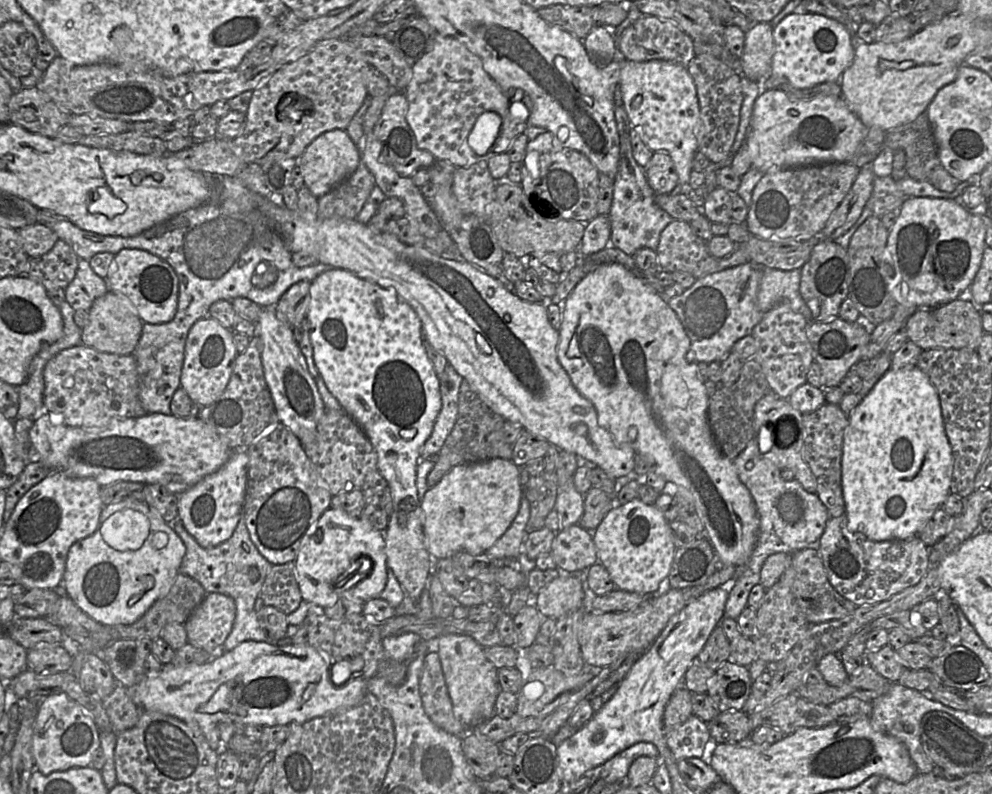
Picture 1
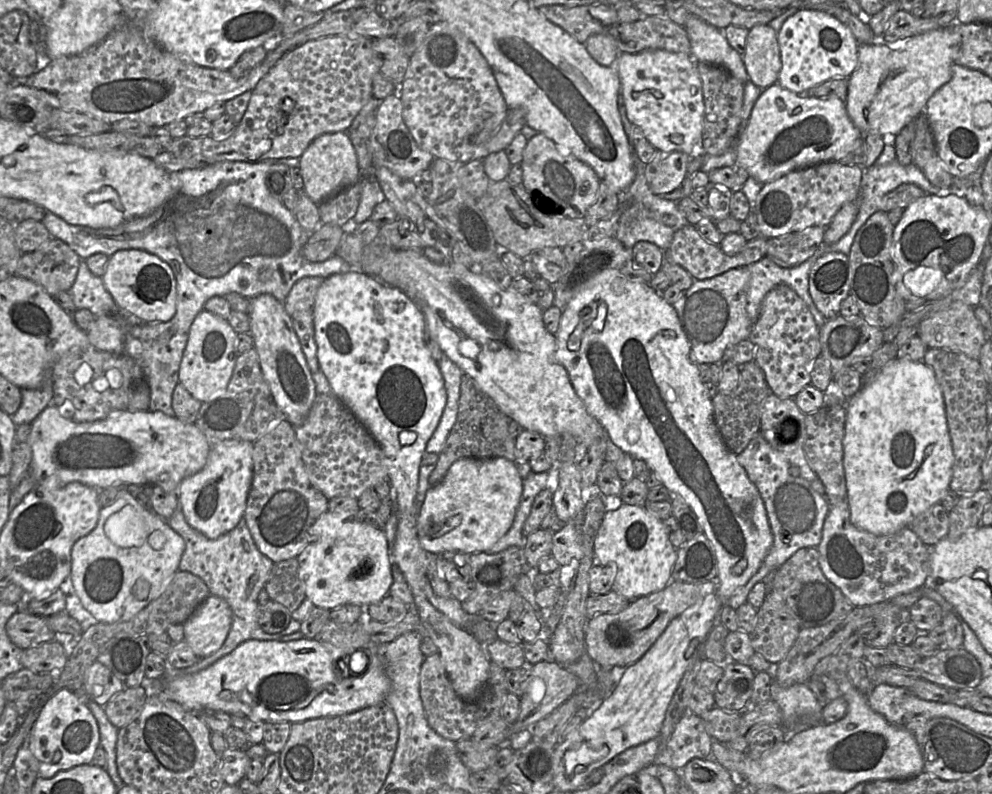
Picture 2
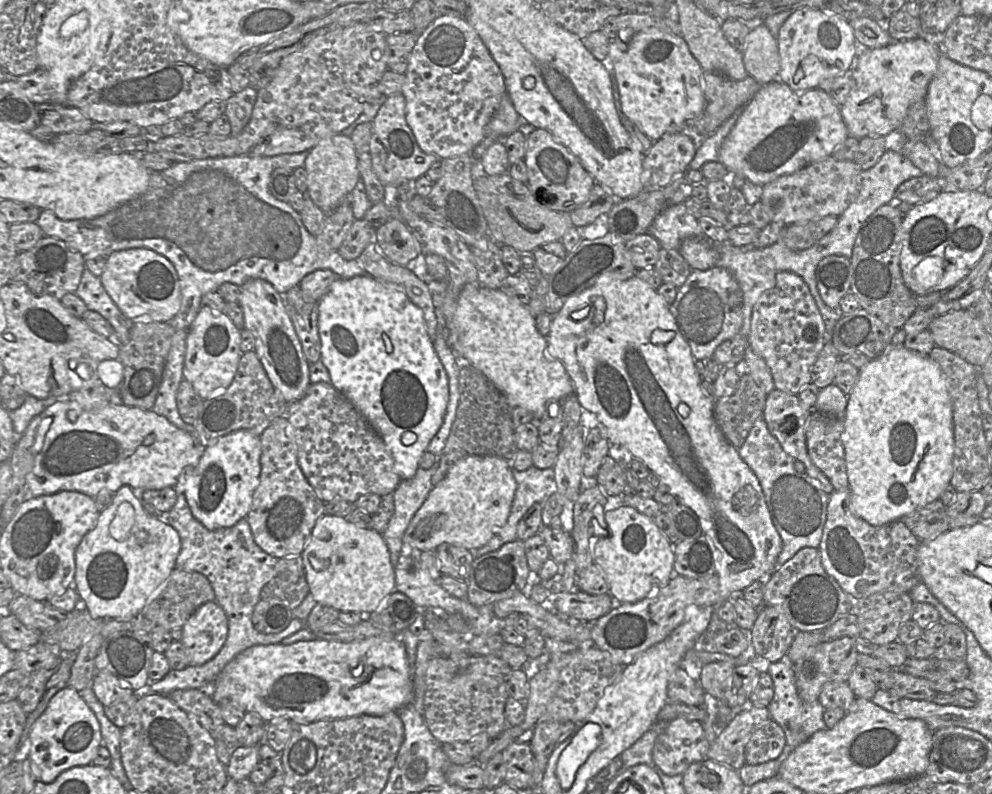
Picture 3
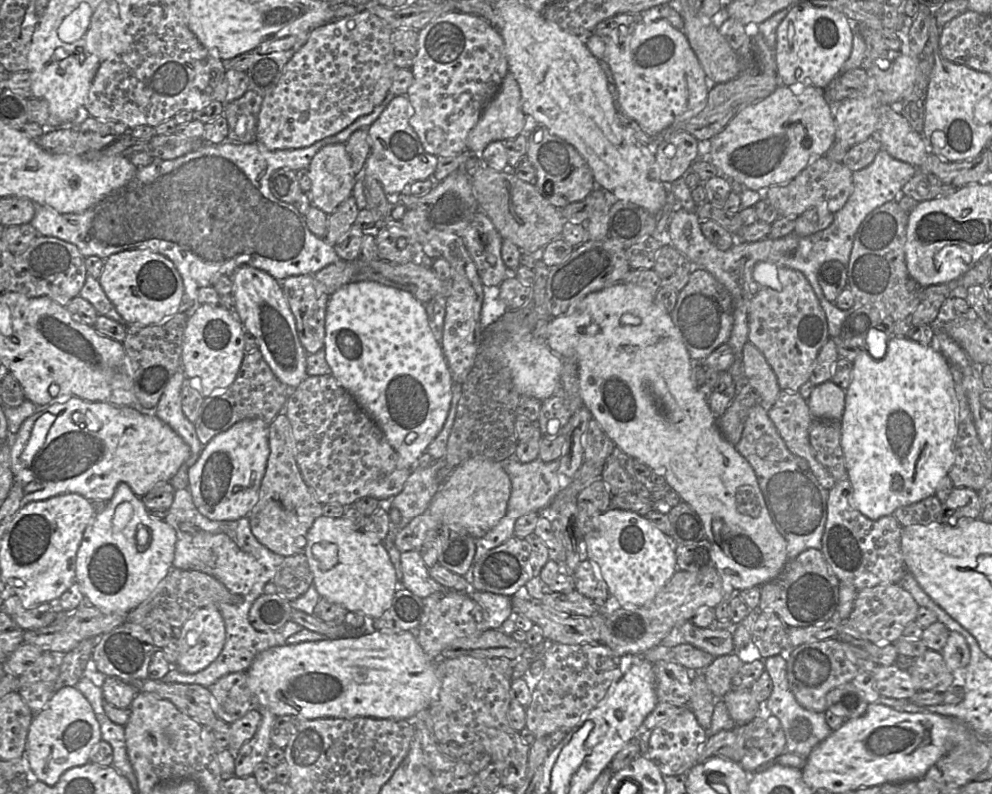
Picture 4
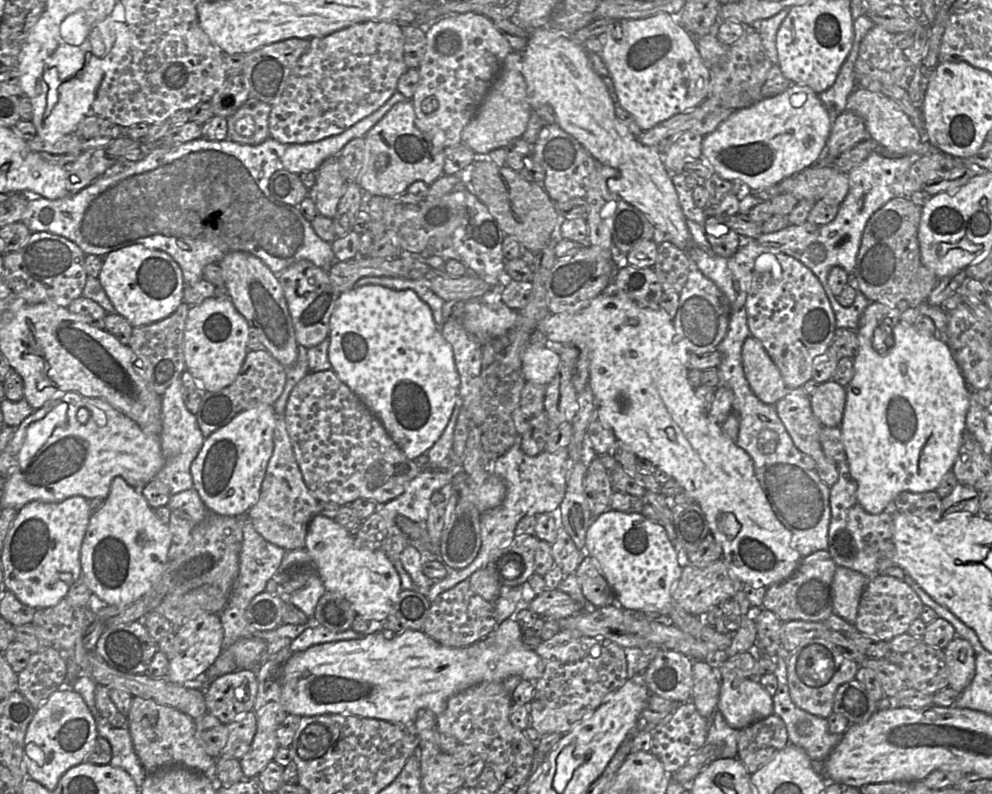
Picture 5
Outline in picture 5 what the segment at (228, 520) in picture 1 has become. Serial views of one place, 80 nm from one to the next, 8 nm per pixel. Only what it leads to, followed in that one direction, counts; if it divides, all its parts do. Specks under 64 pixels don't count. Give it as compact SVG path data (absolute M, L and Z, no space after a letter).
M259 406L242 411L205 439L191 465L191 476L193 489L209 512L221 516L245 517L258 501L274 449L276 419L274 406Z

